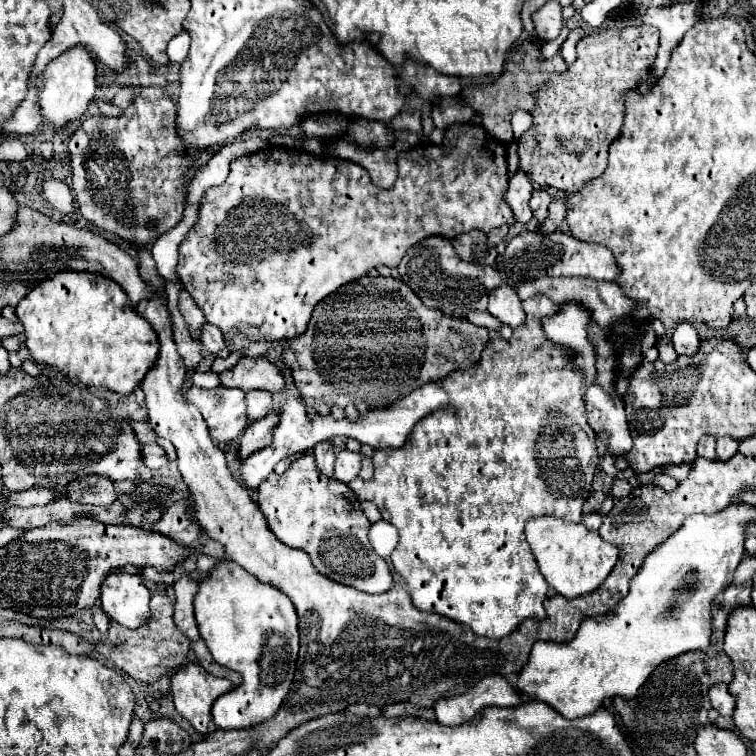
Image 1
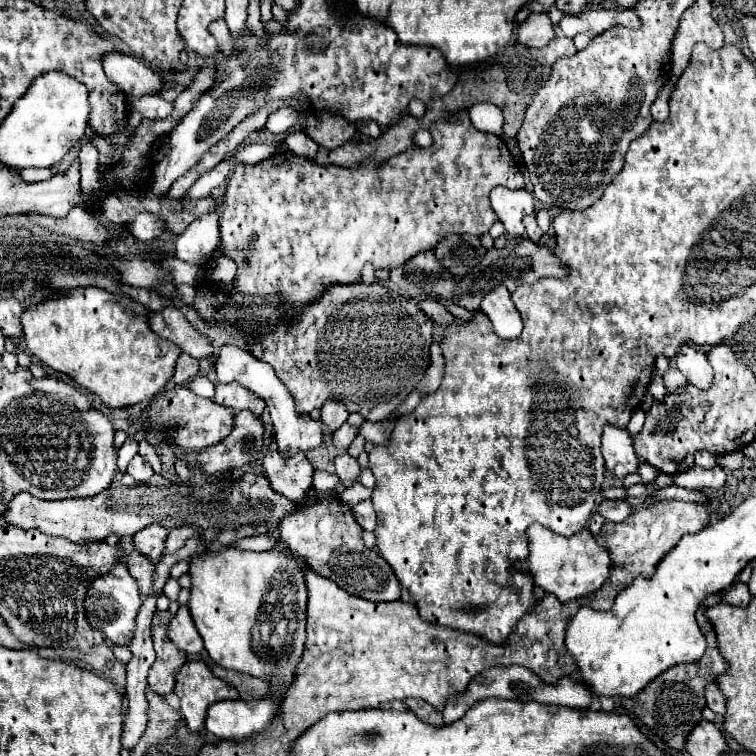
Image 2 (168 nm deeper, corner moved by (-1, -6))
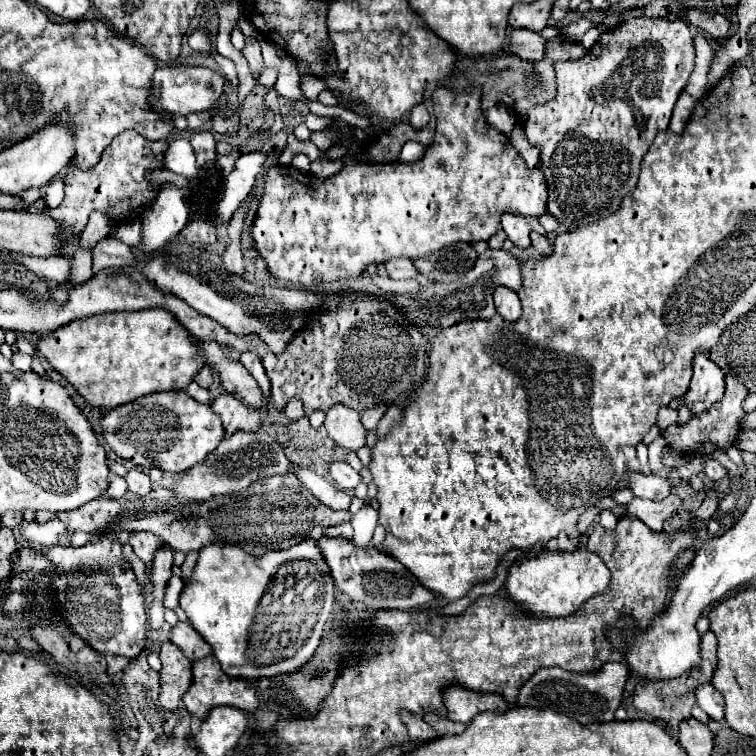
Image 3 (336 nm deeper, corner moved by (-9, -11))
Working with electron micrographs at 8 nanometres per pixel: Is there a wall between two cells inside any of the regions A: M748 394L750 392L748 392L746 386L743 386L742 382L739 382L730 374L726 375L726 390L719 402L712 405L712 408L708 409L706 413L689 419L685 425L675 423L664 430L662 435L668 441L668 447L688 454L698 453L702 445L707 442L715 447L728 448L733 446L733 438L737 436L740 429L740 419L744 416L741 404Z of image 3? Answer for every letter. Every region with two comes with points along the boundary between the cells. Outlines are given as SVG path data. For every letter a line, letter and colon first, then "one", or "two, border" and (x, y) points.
A: one

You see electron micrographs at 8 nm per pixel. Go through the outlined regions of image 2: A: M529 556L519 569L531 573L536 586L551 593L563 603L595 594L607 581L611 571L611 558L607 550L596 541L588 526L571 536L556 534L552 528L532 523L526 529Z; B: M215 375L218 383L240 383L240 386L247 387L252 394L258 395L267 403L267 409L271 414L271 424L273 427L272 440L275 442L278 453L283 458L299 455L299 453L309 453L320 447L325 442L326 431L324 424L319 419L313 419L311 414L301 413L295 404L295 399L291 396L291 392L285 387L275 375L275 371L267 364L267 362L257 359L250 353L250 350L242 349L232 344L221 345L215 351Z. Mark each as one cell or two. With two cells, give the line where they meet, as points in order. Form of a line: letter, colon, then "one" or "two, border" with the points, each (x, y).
A: one
B: one

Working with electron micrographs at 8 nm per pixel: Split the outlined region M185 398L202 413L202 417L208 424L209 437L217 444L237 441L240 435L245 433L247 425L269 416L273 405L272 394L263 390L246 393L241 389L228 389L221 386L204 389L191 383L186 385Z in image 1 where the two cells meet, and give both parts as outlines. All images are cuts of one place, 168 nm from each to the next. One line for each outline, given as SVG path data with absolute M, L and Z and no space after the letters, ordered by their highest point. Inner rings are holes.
M191 383L185 390L185 398L202 413L209 437L217 444L237 441L245 433L249 425L245 395L241 389L204 389Z
M254 390L245 395L247 420L249 424L269 416L272 410L272 394L263 390Z

